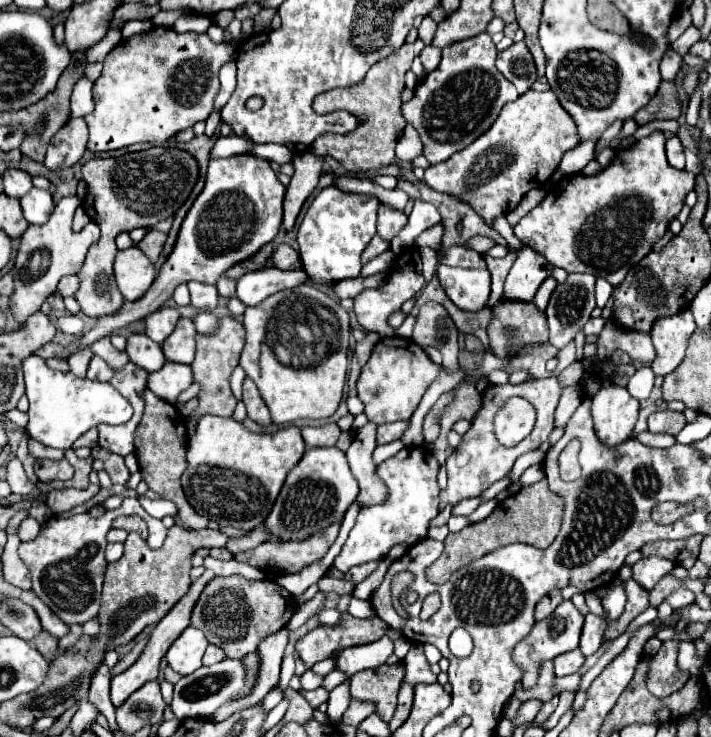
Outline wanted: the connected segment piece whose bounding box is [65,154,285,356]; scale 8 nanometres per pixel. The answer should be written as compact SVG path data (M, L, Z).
M239 154L231 158L209 160L205 186L189 208L179 228L173 252L163 262L159 276L147 290L145 298L137 302L125 302L117 314L103 316L89 334L71 342L71 346L65 350L65 356L71 356L91 342L109 336L115 328L123 328L135 320L147 318L171 298L175 286L189 280L215 284L237 262L251 258L263 244L271 242L277 236L281 228L283 194L285 186L279 182L277 174L269 166L269 160L265 158L259 158L255 154Z

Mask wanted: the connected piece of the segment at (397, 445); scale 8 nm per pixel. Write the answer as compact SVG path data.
M395 440L395 442L385 444L385 446L377 446L375 452L373 452L373 462L375 462L375 464L385 462L387 458L395 456L395 452L399 452L401 448L403 448L403 442L401 442L401 440Z

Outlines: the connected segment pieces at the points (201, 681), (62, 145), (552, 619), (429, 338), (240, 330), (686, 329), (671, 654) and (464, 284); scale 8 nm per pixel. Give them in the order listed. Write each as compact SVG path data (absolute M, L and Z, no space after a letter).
M225 658L223 662L217 662L213 666L201 666L199 670L195 670L189 676L183 676L175 684L175 696L173 696L173 702L171 702L171 710L175 712L175 716L179 720L207 718L215 710L219 710L225 702L239 698L243 684L245 684L245 666L243 666L243 660L239 660L239 658L237 660Z
M71 118L49 142L45 166L49 170L67 170L79 162L87 148L87 124L83 118Z
M565 600L563 604L557 606L557 610L547 616L541 622L535 622L533 630L529 632L527 638L523 638L517 646L515 646L515 654L513 660L523 668L525 676L523 676L523 688L533 688L537 684L539 678L539 668L545 660L553 660L555 656L575 650L579 646L579 636L581 636L581 628L583 628L583 616L579 614L579 610L571 604L571 600Z
M433 302L429 306L421 306L413 330L413 340L421 348L435 346L437 350L441 350L443 368L447 372L455 372L459 368L457 338L459 338L459 330L455 328L453 320L449 318L447 310L441 304Z
M227 316L219 321L219 328L217 328L215 336L197 338L197 356L191 364L191 368L193 368L195 382L201 384L201 392L199 392L199 406L195 410L195 416L201 416L201 414L231 416L233 414L237 400L231 394L229 376L235 370L235 366L239 364L239 354L244 347L245 334L243 324L235 318Z
M691 308L679 310L673 316L659 318L653 324L653 346L655 346L655 360L653 360L653 374L667 376L671 374L685 356L687 342L695 330L695 320Z
M665 640L655 656L649 658L649 672L647 672L647 690L657 696L665 698L677 692L687 680L689 674L681 674L673 662L677 660L679 640Z
M439 266L439 280L451 302L465 312L479 312L487 306L491 292L489 270L465 270Z

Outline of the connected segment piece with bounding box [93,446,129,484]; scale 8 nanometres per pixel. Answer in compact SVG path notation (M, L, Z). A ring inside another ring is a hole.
M101 446L93 448L93 458L101 458L105 462L105 470L111 476L113 484L125 484L129 480L129 470L119 454L113 454Z

